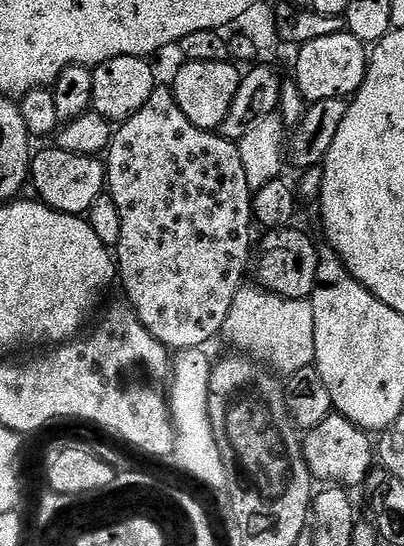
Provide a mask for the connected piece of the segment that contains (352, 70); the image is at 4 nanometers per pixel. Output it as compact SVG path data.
M347 30L335 31L326 37L314 37L309 43L299 44L296 55L297 89L304 94L305 100L323 101L355 96L364 84L370 62L369 48L358 37L348 34Z

